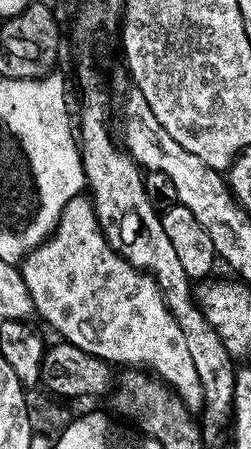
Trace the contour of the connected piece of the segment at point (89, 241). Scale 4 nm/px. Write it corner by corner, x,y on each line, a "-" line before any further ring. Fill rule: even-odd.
87,195
75,196
62,210
52,235
24,257
22,271
26,290
30,290
35,315
40,315
60,335
57,337
78,346
78,350
86,350
86,354
94,354
99,360
107,360
113,366
124,364
120,366
147,370
167,384
185,408
203,409
202,382
198,382
198,370
194,370
186,338
182,338
182,330
178,330
178,322
174,322
156,281
147,272
141,272
122,259
108,245
100,233
96,211

